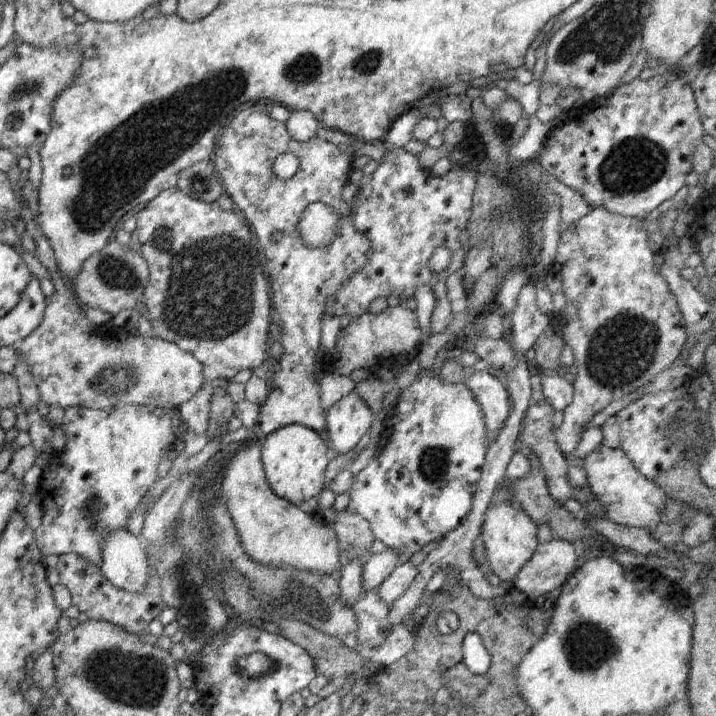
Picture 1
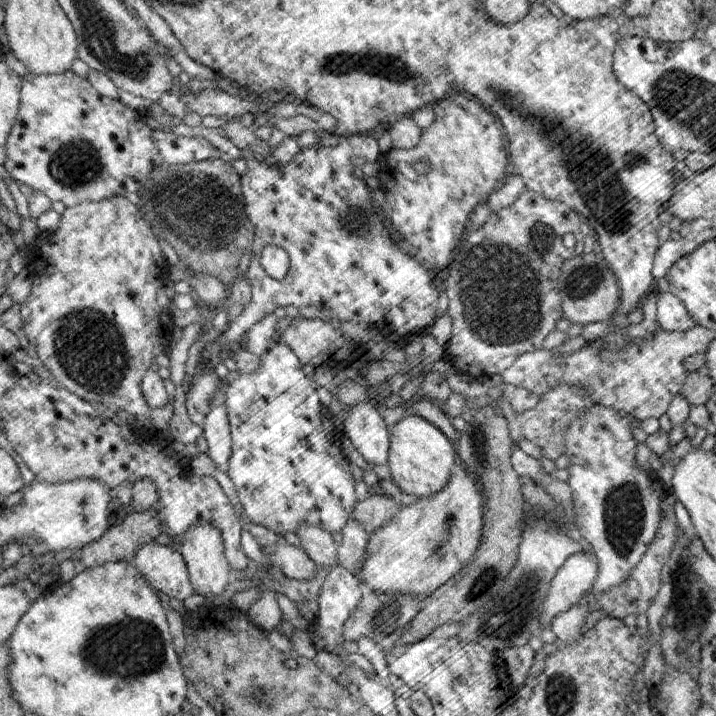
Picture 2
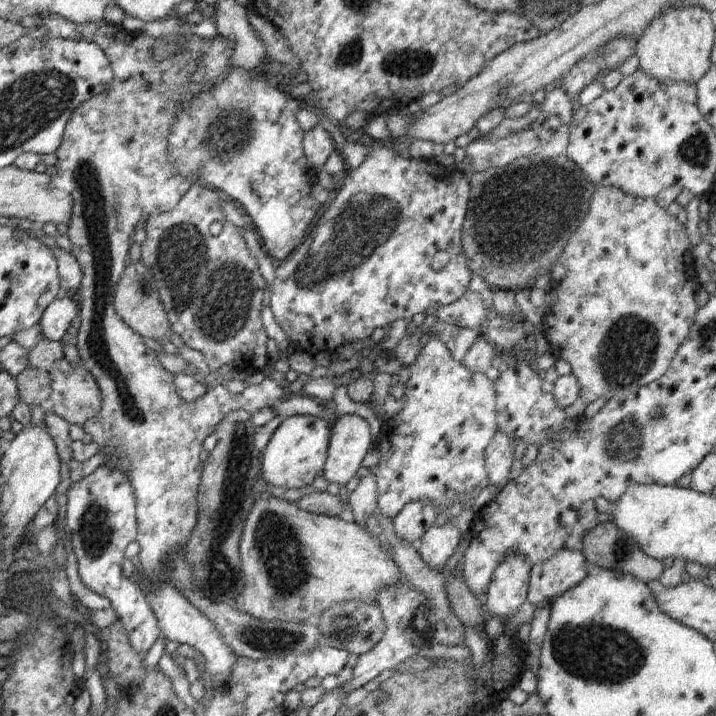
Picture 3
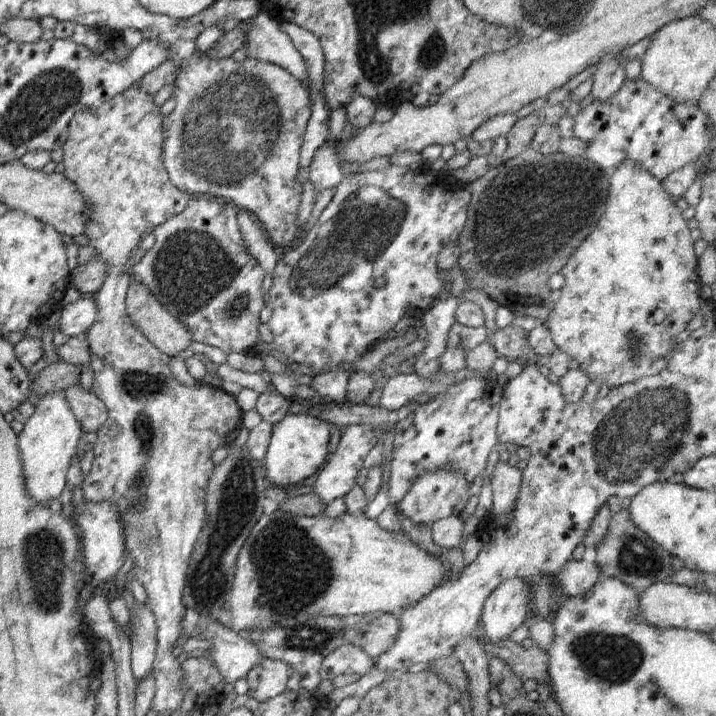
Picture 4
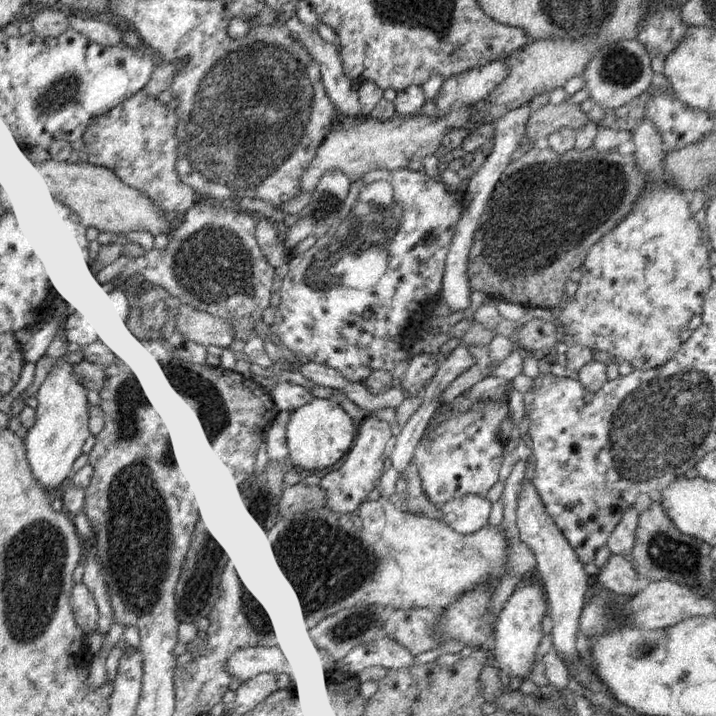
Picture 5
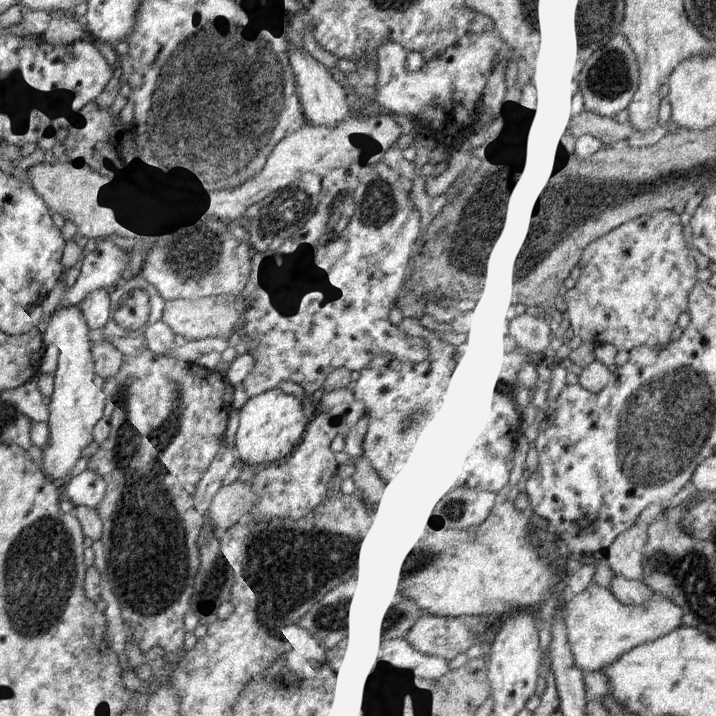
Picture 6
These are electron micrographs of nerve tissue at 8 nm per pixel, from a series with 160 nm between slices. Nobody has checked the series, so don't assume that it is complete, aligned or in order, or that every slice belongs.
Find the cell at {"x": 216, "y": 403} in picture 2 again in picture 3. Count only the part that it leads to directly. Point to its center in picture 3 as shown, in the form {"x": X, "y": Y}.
{"x": 499, "y": 463}

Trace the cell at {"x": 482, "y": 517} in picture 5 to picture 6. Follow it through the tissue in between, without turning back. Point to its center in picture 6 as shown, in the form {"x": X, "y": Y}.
{"x": 461, "y": 509}

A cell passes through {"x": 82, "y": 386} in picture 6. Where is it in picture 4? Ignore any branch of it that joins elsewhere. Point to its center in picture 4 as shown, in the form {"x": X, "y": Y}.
{"x": 48, "y": 441}

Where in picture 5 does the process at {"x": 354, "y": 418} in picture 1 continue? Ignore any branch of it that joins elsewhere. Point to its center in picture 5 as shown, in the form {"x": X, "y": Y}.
{"x": 364, "y": 467}

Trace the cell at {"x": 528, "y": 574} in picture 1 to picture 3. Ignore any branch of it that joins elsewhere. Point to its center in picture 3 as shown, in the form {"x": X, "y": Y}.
{"x": 565, "y": 569}

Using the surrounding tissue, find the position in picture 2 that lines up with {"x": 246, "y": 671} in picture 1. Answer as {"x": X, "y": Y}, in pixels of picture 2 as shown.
{"x": 469, "y": 671}

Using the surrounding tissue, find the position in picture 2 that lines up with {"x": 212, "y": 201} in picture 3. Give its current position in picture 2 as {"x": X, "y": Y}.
{"x": 503, "y": 201}

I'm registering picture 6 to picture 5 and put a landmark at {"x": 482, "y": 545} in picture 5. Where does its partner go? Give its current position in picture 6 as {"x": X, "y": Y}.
{"x": 479, "y": 552}

